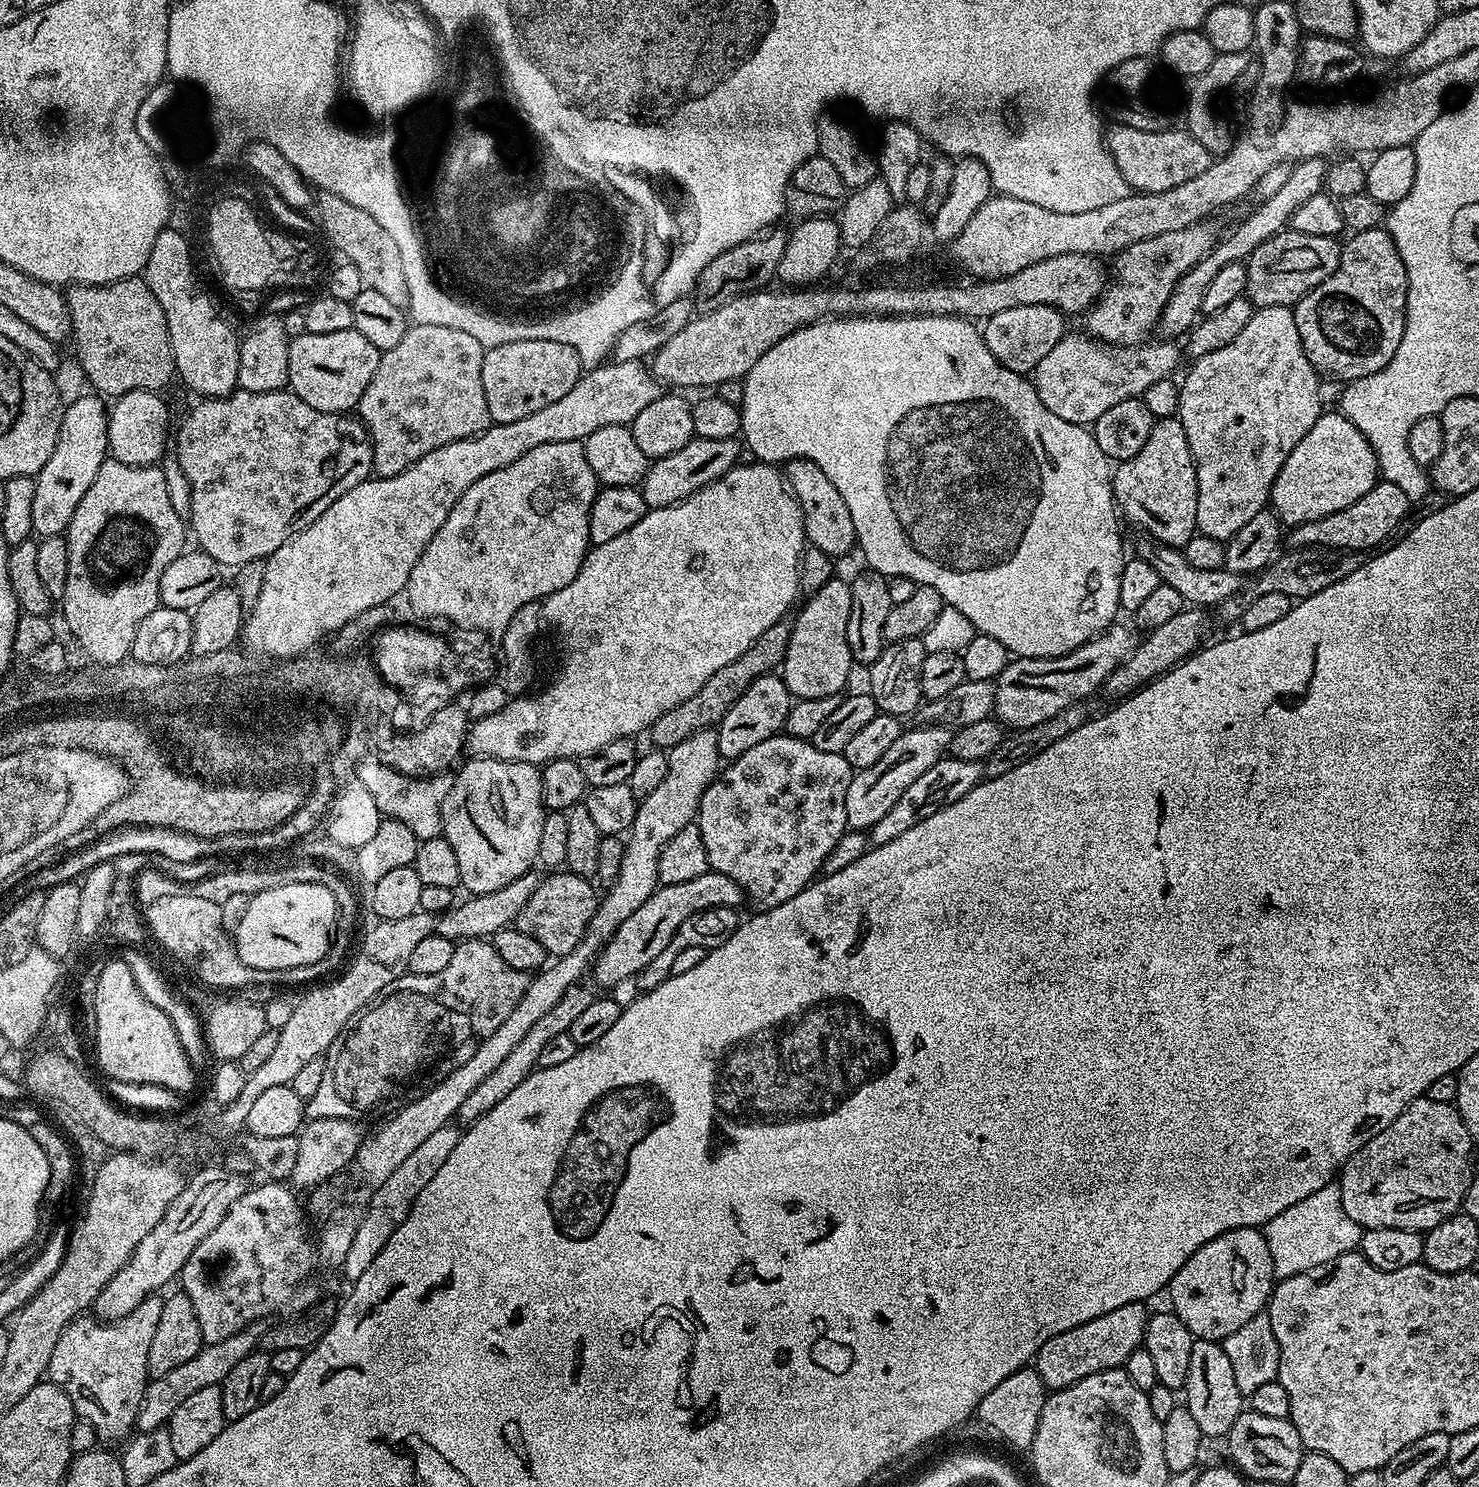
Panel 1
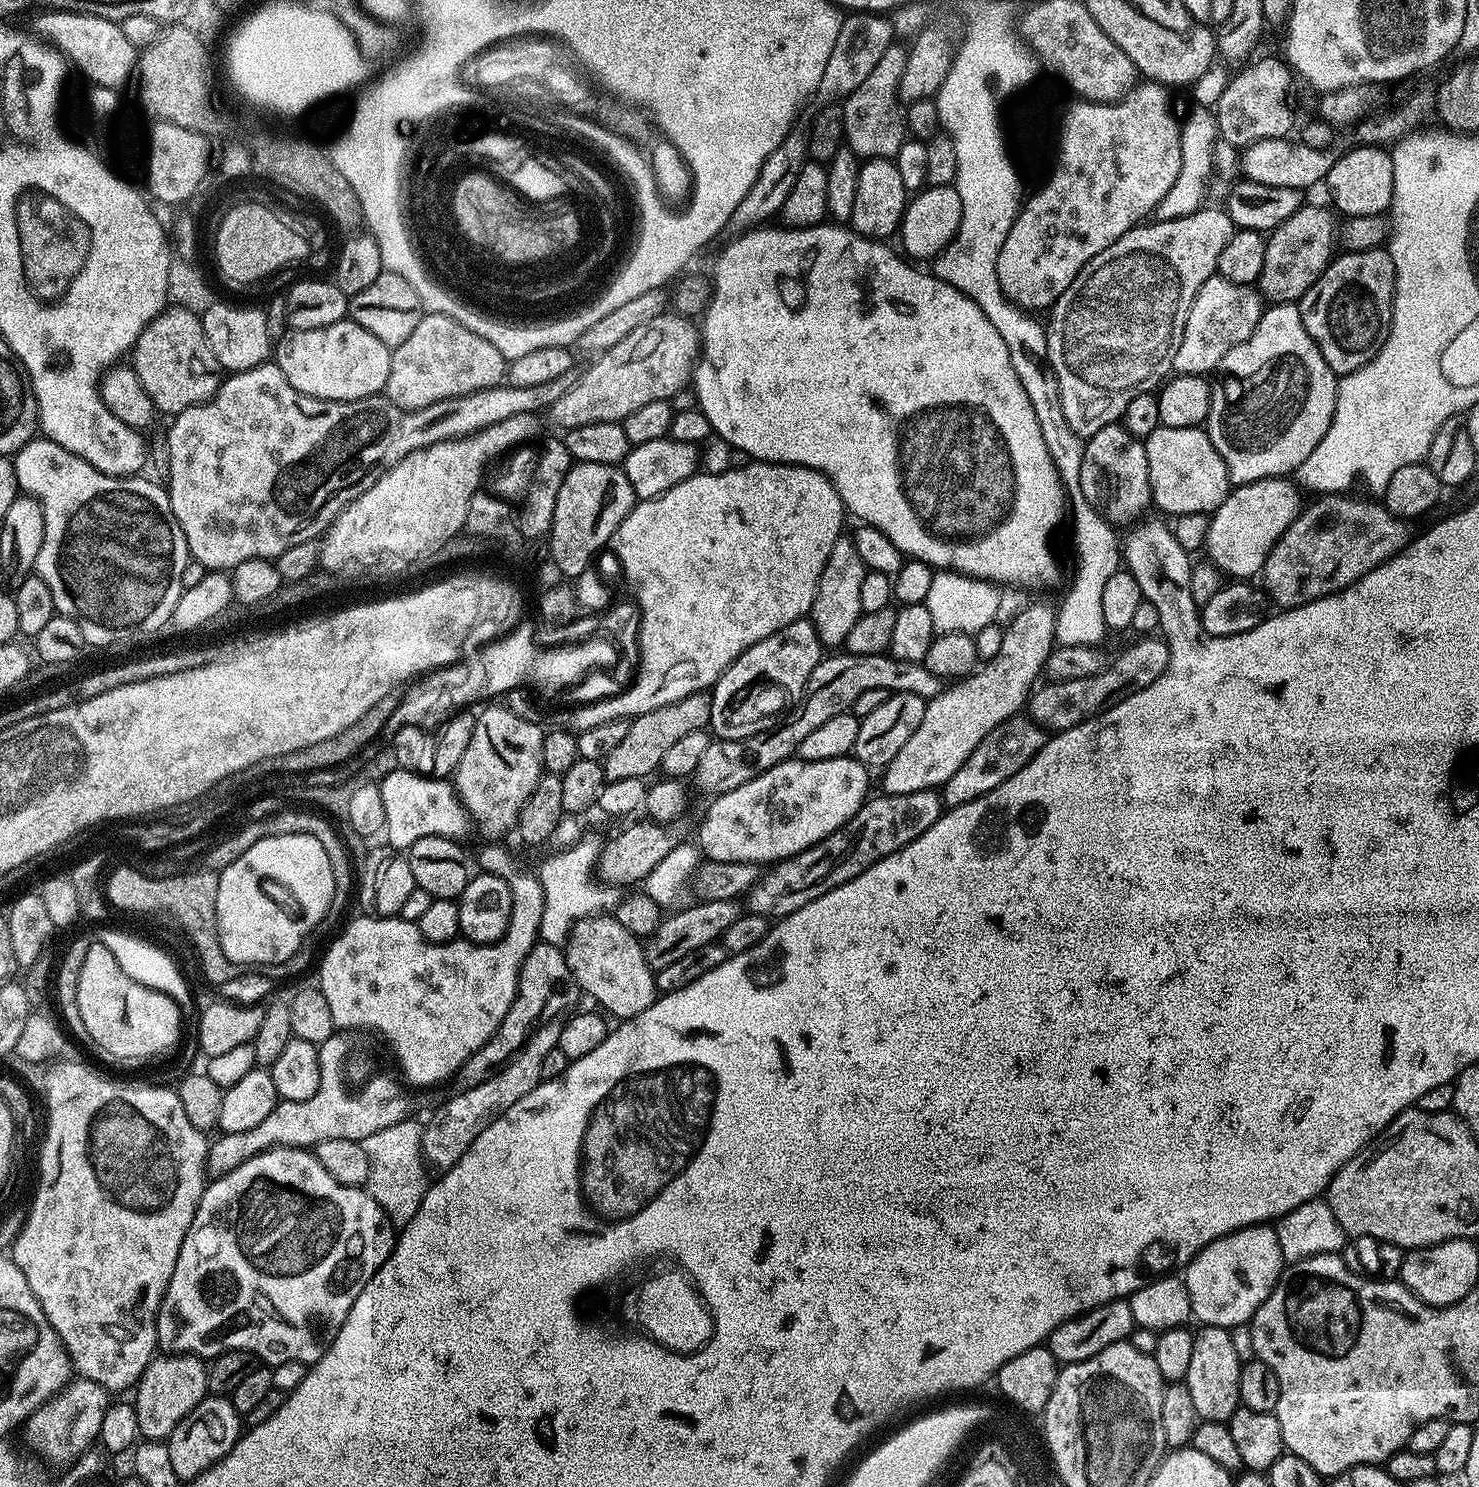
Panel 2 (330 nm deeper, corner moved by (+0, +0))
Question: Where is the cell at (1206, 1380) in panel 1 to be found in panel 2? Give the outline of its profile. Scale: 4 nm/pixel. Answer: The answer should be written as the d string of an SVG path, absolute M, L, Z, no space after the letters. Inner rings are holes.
M1201 1327L1194 1335L1194 1351L1190 1354L1187 1386L1194 1401L1194 1410L1201 1420L1228 1421L1241 1407L1238 1394L1241 1360L1234 1350L1231 1331L1227 1328Z

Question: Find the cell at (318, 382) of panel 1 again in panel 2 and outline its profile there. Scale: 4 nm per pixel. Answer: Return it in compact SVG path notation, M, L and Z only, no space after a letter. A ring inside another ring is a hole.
M351 318L339 320L318 330L293 331L282 337L274 348L274 362L280 367L282 374L286 374L286 382L290 382L294 390L319 400L361 400L383 393L390 378L391 361L392 349L378 342L378 338L370 334L370 330L358 326Z

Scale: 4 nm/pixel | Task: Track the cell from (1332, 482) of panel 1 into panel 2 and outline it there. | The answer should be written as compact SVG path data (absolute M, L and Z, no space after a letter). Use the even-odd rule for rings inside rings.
M1288 478L1259 480L1233 487L1226 502L1210 516L1207 559L1228 578L1256 578L1263 573L1270 550L1302 511L1293 481Z

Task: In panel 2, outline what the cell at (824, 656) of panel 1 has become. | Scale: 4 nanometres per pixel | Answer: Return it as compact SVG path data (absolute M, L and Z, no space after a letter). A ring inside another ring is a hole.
M841 538L834 542L834 550L830 550L830 558L826 558L826 566L822 570L822 578L818 582L810 613L812 625L818 630L821 645L825 649L839 649L846 634L850 634L854 622L858 622L862 612L861 587L865 571L862 558L856 549L855 539Z

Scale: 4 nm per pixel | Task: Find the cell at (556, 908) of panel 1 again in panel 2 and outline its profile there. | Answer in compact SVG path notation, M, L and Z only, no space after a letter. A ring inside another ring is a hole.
M597 914L579 921L567 938L563 954L568 960L568 969L572 971L575 987L580 987L590 999L597 1000L601 1004L599 1007L609 1017L617 1016L615 1018L617 1021L623 1022L632 1016L642 1014L642 1010L646 1010L658 999L654 969L646 962L642 940L639 936L632 934L630 930L626 930L615 915Z

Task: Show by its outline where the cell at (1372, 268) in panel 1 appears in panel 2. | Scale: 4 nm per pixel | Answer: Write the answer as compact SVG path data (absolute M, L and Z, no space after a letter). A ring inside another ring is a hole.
M1383 247L1371 248L1365 252L1345 251L1345 256L1337 255L1329 264L1327 270L1318 278L1318 282L1314 282L1314 286L1310 286L1310 290L1306 290L1306 294L1298 301L1298 307L1302 314L1302 322L1304 328L1310 334L1310 338L1314 338L1314 342L1318 346L1318 350L1322 354L1322 358L1326 358L1326 362L1337 374L1347 374L1356 372L1362 366L1366 366L1366 362L1370 362L1378 354L1378 350L1382 350L1382 346L1388 337L1388 331L1392 325L1392 295L1396 293L1396 271L1394 270L1394 262L1392 261L1391 251L1385 250Z

